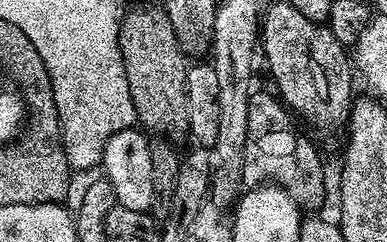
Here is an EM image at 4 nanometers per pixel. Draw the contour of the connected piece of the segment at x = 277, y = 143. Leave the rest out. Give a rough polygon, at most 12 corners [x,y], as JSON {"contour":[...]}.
{"contour":[[279,97],[246,115],[243,185],[281,186],[308,212],[324,202],[320,156]]}

